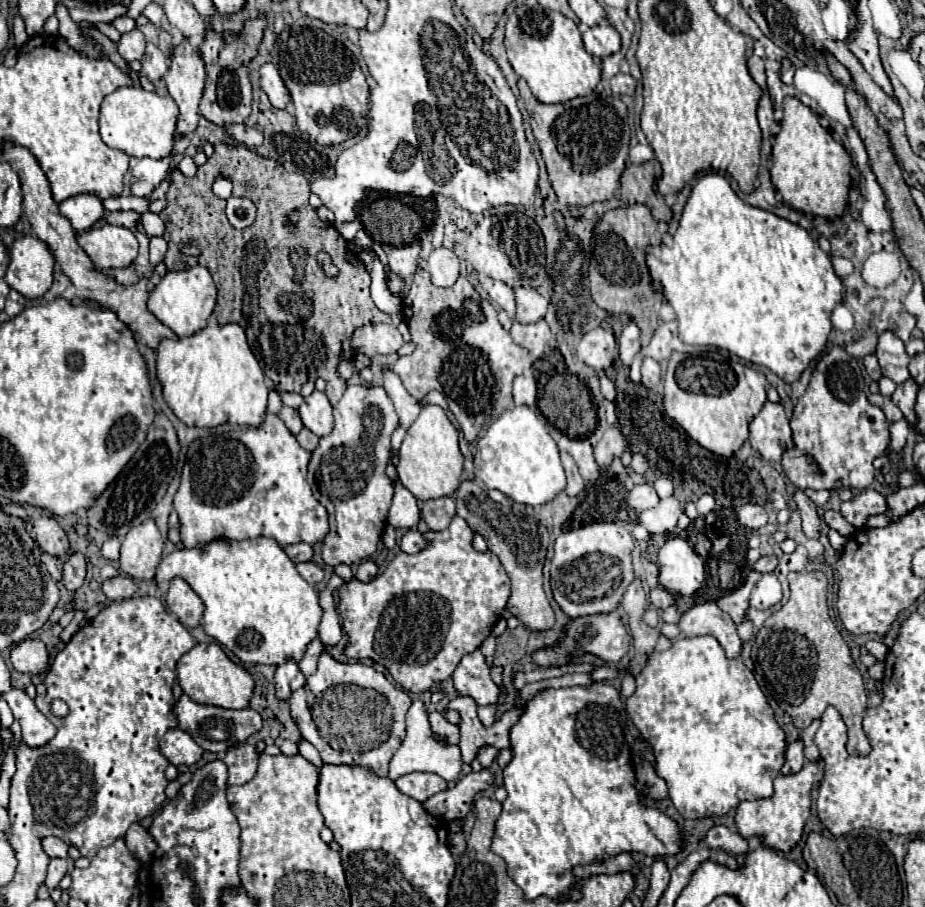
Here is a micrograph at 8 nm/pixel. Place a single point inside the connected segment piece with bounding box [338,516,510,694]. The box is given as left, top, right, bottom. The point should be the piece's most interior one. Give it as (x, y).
(379, 618)

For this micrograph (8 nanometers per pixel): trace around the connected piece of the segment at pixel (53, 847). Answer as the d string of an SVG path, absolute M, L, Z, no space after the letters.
M48 836L48 838L44 838L42 846L44 846L44 852L50 858L68 858L68 844L64 840L60 840L60 838Z

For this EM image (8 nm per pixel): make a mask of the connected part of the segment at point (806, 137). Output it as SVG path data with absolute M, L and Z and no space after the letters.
M784 98L784 116L780 120L780 134L772 146L770 166L772 184L780 192L784 204L812 216L828 220L840 218L848 202L850 168L850 154L826 128L822 128L818 114L814 114L798 98Z

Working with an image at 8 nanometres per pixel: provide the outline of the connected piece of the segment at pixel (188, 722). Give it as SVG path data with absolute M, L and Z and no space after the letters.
M182 694L182 698L176 702L174 712L178 716L180 722L180 730L188 732L204 750L220 754L226 752L232 746L238 746L242 742L248 740L248 736L252 736L254 732L258 732L262 728L262 718L256 710L252 708L242 708L242 710L224 710L218 706L202 706L192 702L188 696Z

